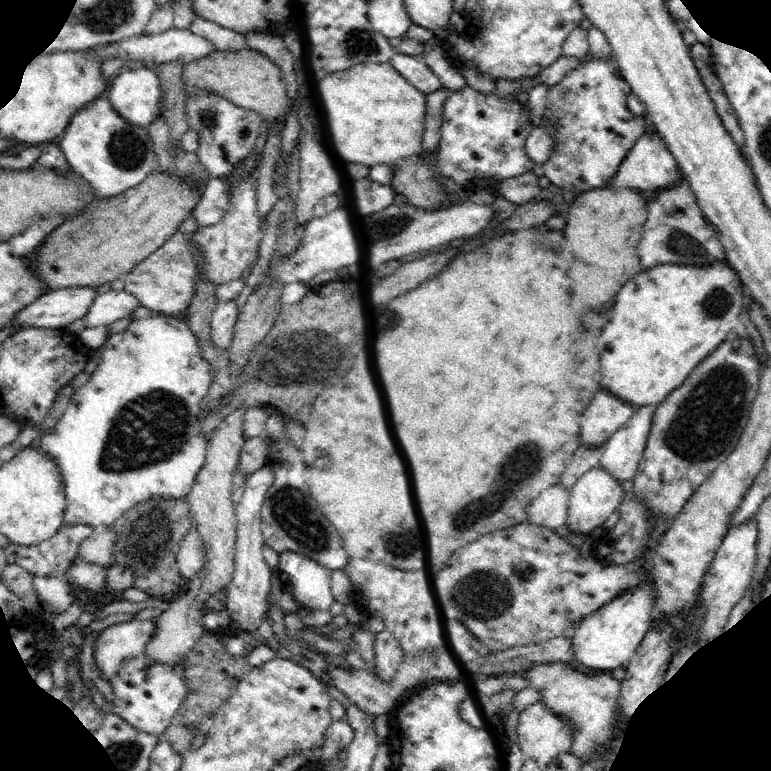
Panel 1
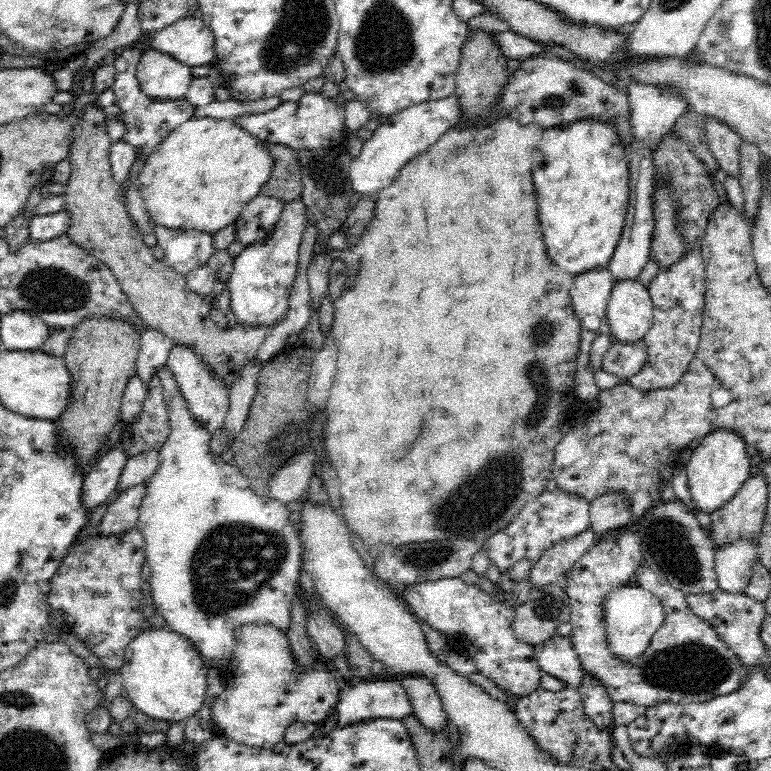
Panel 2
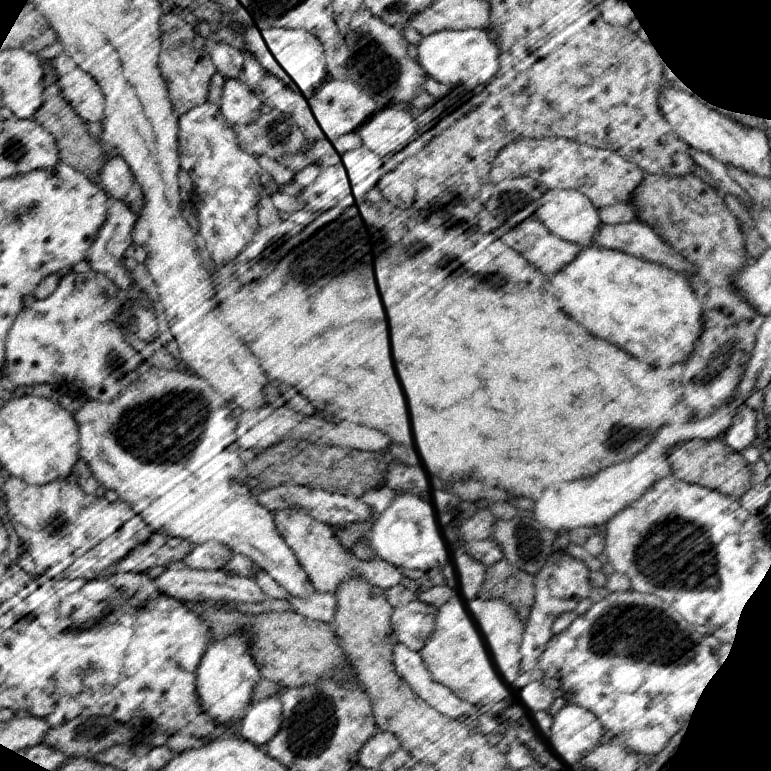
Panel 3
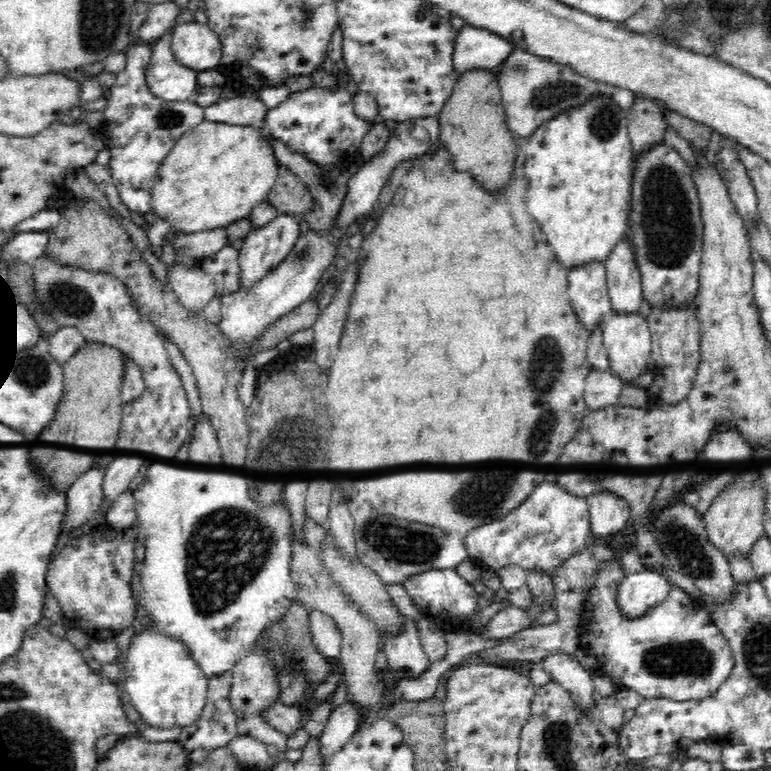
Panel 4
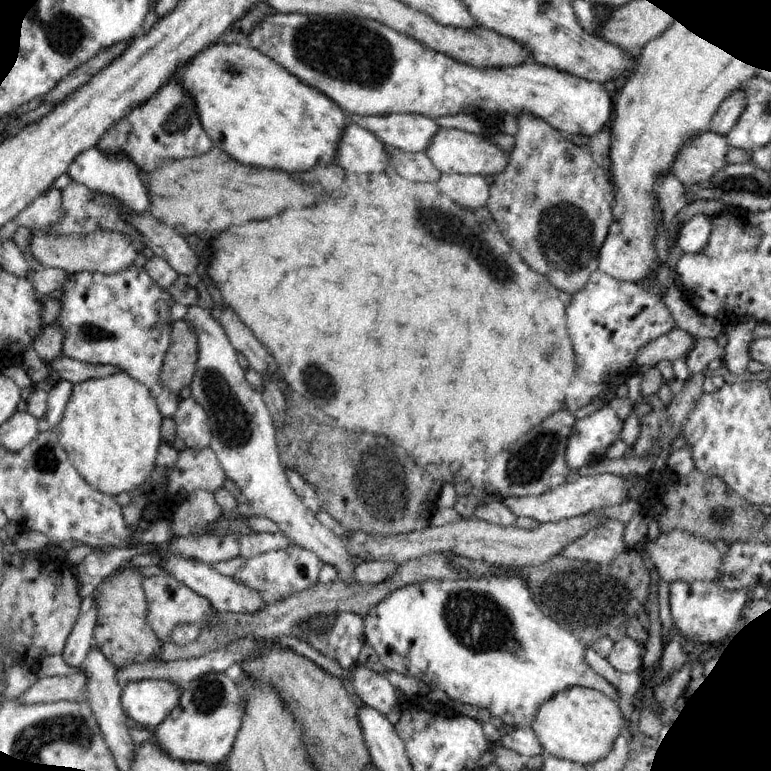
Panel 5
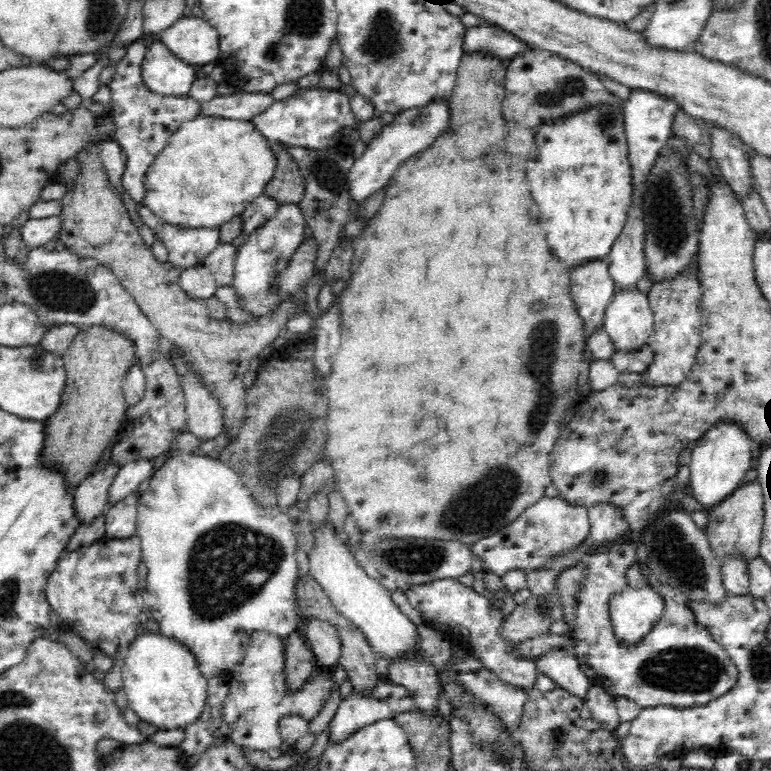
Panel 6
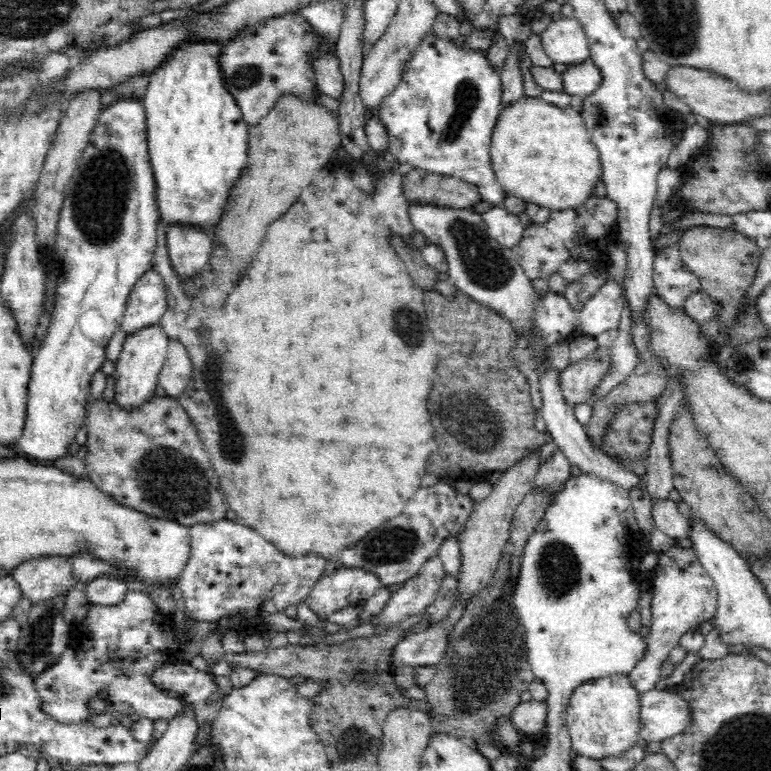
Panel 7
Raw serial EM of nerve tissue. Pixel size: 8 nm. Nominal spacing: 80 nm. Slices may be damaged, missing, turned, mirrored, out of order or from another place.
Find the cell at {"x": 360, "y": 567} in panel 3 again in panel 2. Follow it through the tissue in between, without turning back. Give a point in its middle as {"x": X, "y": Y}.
{"x": 207, "y": 399}

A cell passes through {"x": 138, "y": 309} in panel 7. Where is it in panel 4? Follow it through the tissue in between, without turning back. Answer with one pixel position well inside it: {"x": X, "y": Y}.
{"x": 624, "y": 292}

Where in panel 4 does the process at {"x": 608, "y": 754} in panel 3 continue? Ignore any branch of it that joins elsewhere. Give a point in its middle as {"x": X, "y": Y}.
{"x": 160, "y": 17}

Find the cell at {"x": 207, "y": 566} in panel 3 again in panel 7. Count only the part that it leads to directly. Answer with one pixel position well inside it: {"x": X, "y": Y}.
{"x": 670, "y": 522}

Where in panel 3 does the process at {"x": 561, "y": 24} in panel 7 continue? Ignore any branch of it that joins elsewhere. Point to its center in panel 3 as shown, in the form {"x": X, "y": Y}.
{"x": 576, "y": 731}

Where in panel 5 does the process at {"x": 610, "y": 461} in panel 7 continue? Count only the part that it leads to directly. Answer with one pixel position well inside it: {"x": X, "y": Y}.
{"x": 243, "y": 435}

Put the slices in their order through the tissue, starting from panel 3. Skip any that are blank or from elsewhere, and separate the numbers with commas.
3, 2, 6, 4, 1, 5, 7

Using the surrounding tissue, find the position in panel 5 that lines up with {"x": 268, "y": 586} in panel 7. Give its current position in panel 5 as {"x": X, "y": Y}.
{"x": 617, "y": 369}

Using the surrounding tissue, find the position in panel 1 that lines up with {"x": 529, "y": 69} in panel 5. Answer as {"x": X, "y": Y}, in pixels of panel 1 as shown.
{"x": 658, "y": 590}

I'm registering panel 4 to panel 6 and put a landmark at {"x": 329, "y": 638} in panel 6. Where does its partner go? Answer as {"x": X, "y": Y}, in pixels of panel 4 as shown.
{"x": 329, "y": 629}

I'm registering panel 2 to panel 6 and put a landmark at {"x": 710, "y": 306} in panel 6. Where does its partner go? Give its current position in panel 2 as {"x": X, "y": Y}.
{"x": 710, "y": 306}

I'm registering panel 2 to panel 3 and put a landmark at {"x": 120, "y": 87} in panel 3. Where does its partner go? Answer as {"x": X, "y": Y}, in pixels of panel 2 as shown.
{"x": 513, "y": 766}

